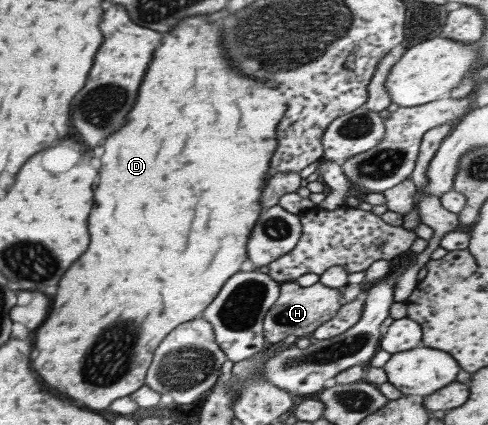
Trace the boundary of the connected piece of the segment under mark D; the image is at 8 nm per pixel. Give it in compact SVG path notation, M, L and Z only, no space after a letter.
M188 17L182 19L170 33L164 35L162 45L154 51L154 57L144 73L144 79L138 89L138 97L134 107L128 113L126 127L116 131L112 137L104 141L104 153L100 157L100 171L98 171L98 185L94 189L94 203L88 217L88 233L90 245L74 265L66 269L62 279L56 285L56 293L52 297L50 313L46 315L44 323L34 333L34 357L30 367L36 371L40 381L56 393L64 395L72 401L72 405L86 407L86 409L106 409L114 399L127 397L144 385L144 373L152 361L152 353L162 337L174 329L176 325L200 317L201 311L216 297L225 281L238 272L242 261L246 259L246 237L248 231L258 220L262 212L260 194L266 181L264 176L268 171L272 152L276 148L276 127L284 114L284 89L276 89L270 81L250 81L248 77L238 77L230 65L222 57L222 49L218 45L218 29L206 23L204 17Z

